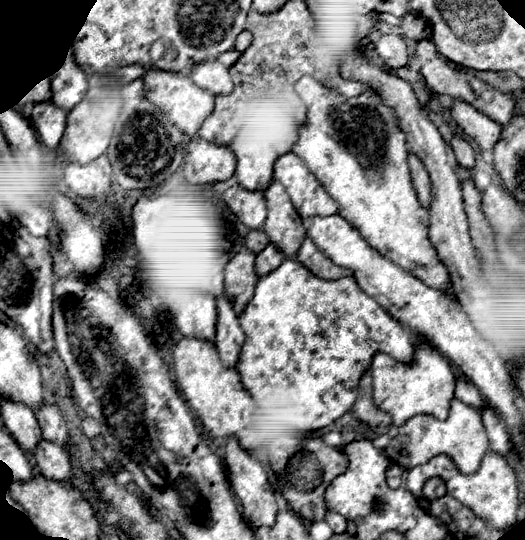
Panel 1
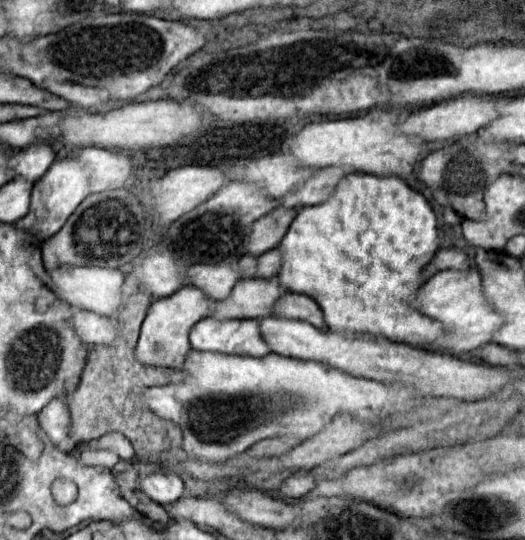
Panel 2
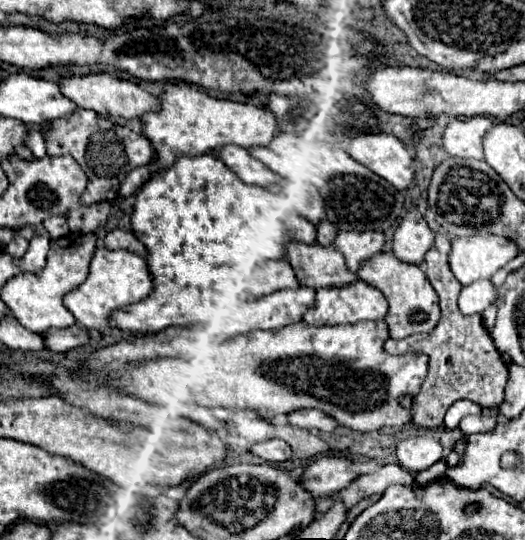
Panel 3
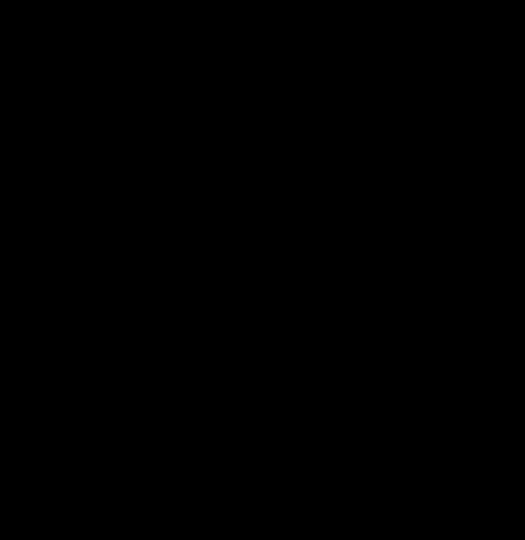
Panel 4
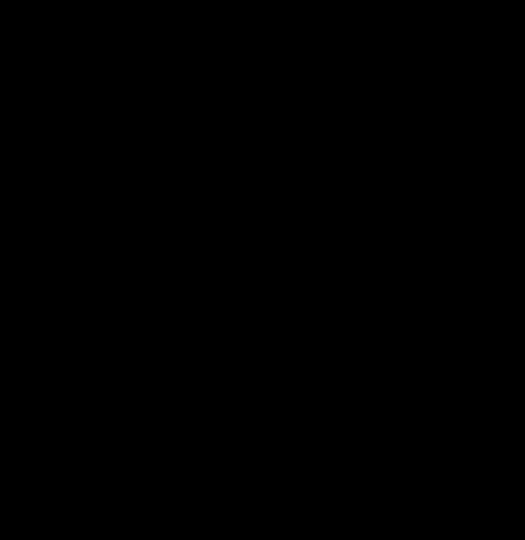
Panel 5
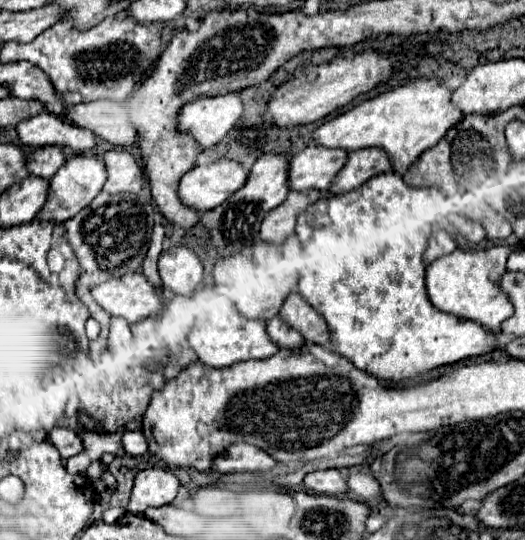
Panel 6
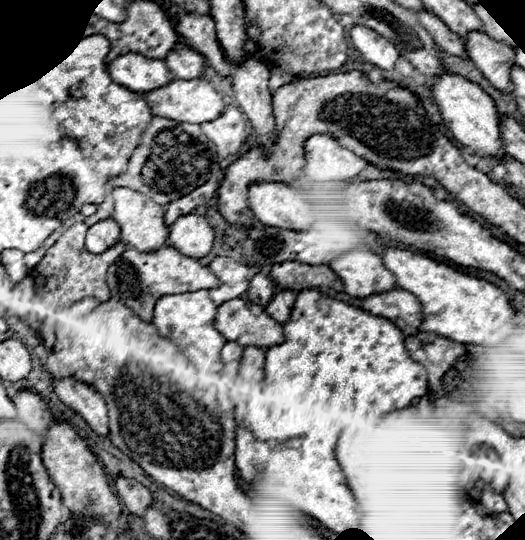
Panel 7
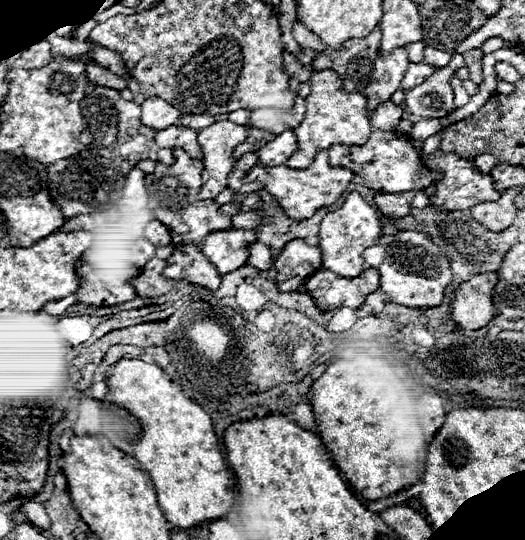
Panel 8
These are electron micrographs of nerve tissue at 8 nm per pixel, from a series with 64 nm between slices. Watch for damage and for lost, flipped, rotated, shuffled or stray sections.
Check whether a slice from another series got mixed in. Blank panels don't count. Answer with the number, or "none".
8

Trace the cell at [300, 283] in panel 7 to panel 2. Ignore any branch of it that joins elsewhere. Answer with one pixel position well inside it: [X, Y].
[266, 233]

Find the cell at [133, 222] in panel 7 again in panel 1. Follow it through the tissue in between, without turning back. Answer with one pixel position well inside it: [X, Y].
[186, 105]

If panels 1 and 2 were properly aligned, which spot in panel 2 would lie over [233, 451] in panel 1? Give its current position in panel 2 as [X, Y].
[402, 128]

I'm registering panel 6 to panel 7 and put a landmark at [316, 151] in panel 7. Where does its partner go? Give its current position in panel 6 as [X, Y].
[204, 120]

